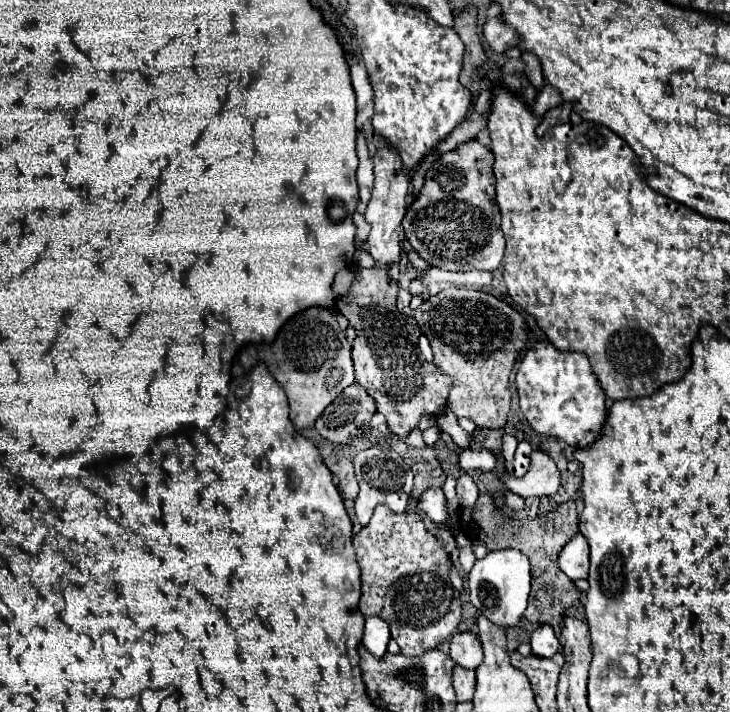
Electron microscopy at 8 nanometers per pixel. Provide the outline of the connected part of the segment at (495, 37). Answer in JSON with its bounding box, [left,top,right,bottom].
[483,6,519,54]

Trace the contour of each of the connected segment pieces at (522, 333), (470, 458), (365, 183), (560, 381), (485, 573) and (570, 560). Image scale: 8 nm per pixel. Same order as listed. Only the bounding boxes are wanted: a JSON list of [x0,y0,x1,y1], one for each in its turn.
[[397,286,529,430],[457,450,495,472],[357,138,373,214],[515,342,607,448],[469,548,531,628],[559,534,589,578]]

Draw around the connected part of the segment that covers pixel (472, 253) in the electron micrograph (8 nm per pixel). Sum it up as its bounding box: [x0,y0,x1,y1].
[403,140,505,272]

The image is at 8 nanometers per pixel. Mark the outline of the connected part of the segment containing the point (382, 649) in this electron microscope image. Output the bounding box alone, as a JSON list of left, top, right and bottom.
[363,618,391,660]

